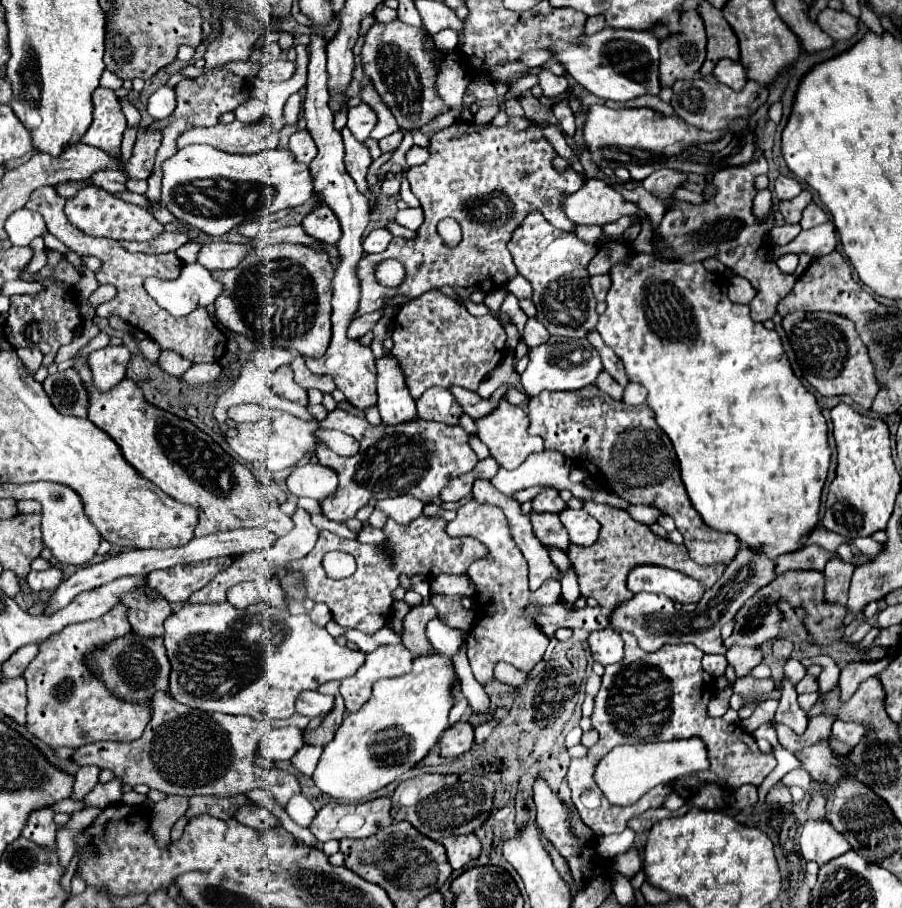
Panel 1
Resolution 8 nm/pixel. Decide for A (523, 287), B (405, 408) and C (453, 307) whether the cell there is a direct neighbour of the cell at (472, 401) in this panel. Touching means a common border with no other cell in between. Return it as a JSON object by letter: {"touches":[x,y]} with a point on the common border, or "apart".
{"A":"apart","B":"apart","C":{"touches":[463,387]}}

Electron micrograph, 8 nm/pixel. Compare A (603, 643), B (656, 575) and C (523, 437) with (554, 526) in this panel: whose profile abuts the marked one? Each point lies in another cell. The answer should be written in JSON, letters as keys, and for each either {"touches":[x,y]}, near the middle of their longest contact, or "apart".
{"A":"apart","B":"apart","C":"apart"}

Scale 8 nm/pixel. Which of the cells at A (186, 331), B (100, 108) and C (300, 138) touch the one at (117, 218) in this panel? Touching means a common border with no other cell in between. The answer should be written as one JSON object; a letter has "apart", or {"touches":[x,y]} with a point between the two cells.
{"A":{"touches":[82,230]},"B":"apart","C":"apart"}

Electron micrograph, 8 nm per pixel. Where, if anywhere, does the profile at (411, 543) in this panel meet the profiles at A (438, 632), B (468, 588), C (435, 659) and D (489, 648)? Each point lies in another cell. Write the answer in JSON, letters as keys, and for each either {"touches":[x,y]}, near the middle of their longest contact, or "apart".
{"A":"apart","B":{"touches":[445,572]},"C":"apart","D":{"touches":[470,537]}}

